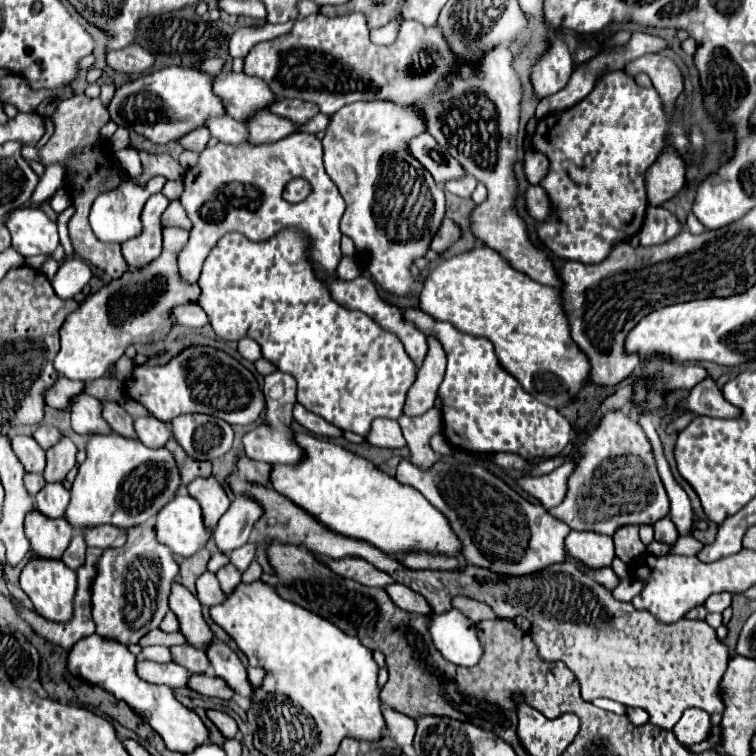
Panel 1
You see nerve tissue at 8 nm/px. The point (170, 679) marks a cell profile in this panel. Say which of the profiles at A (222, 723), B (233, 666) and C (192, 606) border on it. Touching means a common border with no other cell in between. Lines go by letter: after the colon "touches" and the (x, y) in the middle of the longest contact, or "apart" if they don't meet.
A: apart
B: apart
C: apart

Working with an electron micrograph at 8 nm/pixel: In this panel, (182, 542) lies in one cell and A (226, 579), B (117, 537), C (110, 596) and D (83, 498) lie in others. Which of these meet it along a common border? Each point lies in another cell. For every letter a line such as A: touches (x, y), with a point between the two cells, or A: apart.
A: apart
B: apart
C: touches (159, 540)
D: touches (164, 505)

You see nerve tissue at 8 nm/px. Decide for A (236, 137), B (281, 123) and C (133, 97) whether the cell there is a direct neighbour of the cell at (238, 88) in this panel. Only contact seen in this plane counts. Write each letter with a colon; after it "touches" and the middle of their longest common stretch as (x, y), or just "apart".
A: touches (234, 119)
B: touches (254, 114)
C: touches (217, 96)

